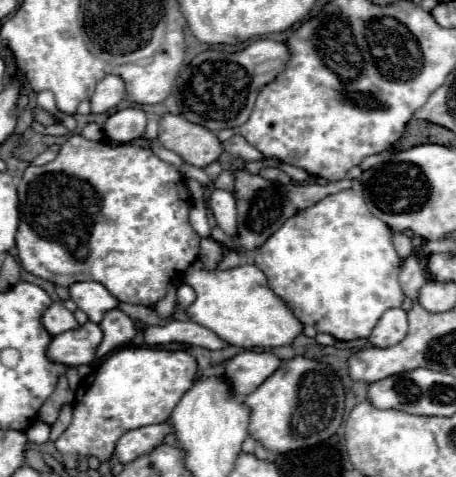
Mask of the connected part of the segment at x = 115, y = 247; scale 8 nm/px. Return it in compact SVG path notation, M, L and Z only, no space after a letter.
M77 133L71 135L61 145L61 151L55 161L45 163L41 167L27 167L25 169L25 175L19 183L19 209L21 209L19 211L21 221L19 221L19 231L17 231L17 251L19 251L19 263L27 273L41 277L53 285L63 285L63 287L69 287L77 281L97 281L97 283L103 283L123 303L153 307L161 297L165 297L171 279L179 277L197 259L197 253L199 253L199 239L201 237L189 225L189 191L185 187L185 179L181 177L181 173L173 165L161 161L151 149L129 145L129 143L113 147L107 143L87 141Z

